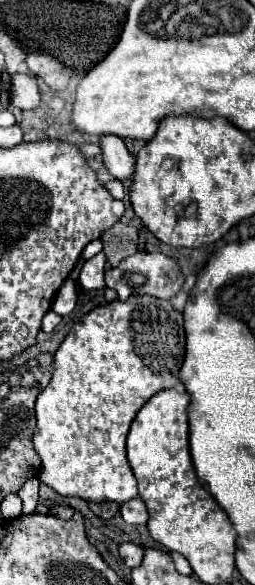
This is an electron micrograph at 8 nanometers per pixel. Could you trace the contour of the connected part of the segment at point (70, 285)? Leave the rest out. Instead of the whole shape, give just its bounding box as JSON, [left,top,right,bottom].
[52,279,80,315]

